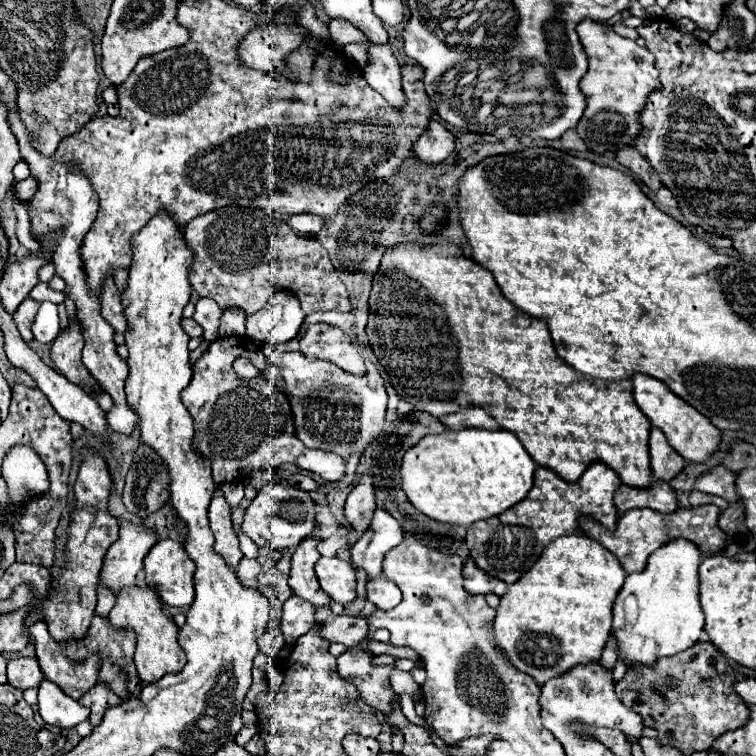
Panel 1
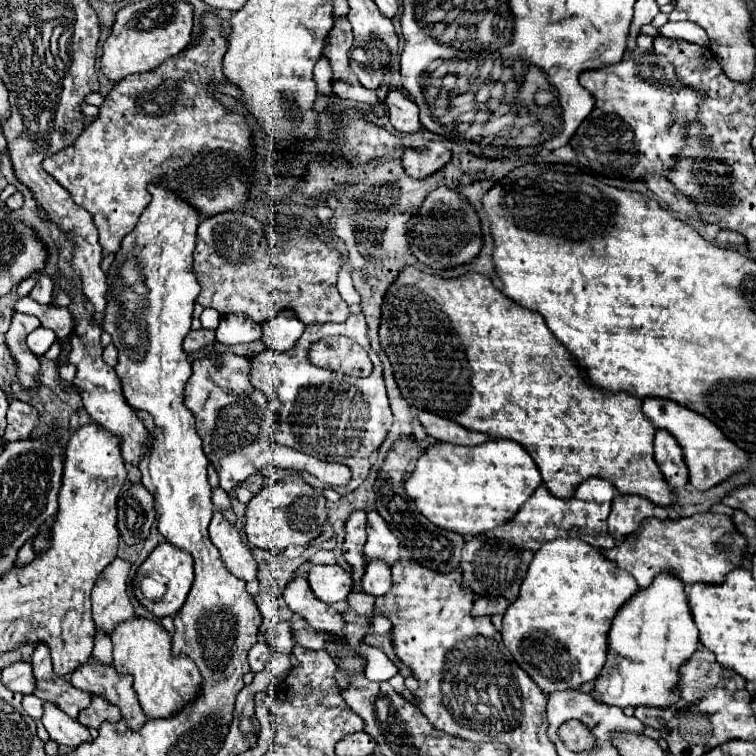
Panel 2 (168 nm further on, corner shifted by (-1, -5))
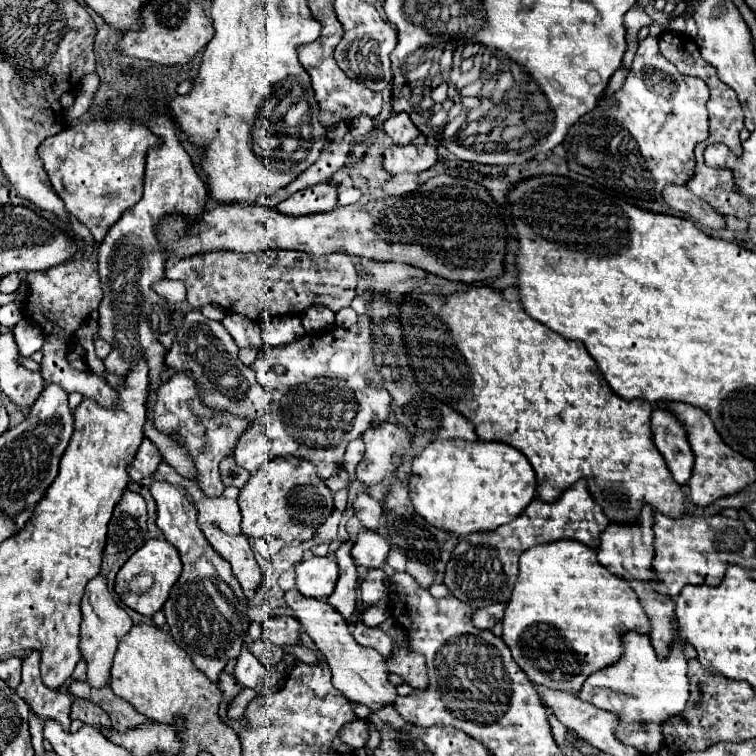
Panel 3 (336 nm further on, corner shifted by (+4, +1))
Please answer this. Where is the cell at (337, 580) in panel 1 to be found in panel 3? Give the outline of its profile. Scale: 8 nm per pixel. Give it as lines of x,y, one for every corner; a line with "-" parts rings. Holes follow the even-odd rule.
310,558
296,564
296,588
316,600
326,600
336,588
338,564
330,558

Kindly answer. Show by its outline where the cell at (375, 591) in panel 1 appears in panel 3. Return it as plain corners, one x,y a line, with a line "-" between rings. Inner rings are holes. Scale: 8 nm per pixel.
362,530
354,542
352,558
360,566
368,570
376,570
376,568
382,568
382,564
386,562
388,550
390,550
390,544
382,536
372,534
370,530

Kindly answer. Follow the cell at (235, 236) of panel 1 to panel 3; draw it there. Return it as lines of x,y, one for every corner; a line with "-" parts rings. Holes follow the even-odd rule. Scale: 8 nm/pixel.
232,250
204,252
188,258
170,256
166,262
166,278
182,280
186,284
188,304
192,308
216,304
226,312
238,312
256,322
260,322
260,318
274,318
276,314
302,314
304,310
316,304
324,304
332,312
338,312
340,308
350,306
358,286
358,274
348,254
334,252
326,256
314,256
300,250
264,250
262,258
258,254
240,254

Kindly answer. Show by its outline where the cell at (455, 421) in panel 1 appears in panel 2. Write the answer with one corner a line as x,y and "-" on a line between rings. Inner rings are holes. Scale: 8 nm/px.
421,412
421,416
417,420
423,424
425,432
429,436
433,436
437,442
449,442
449,444
459,444
459,446
477,446
477,444
483,444
489,440
489,436
461,428
461,424
441,418
441,416

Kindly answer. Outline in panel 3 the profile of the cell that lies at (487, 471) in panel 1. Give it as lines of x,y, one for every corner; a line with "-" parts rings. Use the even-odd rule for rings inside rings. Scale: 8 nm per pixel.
430,442
412,460
408,482
410,500
416,512
432,526
454,534
496,530
512,522
536,496
536,474
528,458
504,442

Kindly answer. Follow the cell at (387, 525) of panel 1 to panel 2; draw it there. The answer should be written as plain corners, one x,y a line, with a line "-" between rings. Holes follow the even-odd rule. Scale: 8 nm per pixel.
367,512
367,544
365,544
365,558
367,560
385,560
385,562
399,562
399,542
385,524
385,520
375,512

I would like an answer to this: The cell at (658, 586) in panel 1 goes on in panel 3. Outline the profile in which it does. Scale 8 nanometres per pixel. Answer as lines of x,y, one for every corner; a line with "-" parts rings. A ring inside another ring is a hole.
626,632
622,638
620,660
590,674
580,690
580,700
592,702
594,706
620,716
620,720
624,722
624,726
620,726
620,738
624,738
624,742
628,742
630,746
640,746
644,754
660,750
664,744
660,722
680,714
688,700
684,644
684,638
676,636
668,648
668,656
660,658
648,634

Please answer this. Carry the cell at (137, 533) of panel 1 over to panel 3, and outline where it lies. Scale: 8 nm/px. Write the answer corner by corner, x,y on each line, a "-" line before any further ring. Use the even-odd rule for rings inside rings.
102,574
94,576
86,584
86,592
82,598
82,630
80,630
80,650
82,650
82,658
88,662
88,682
92,686
100,688
108,682
116,646
128,634
130,628
132,628
132,620
126,614
126,610
120,604
116,604
114,596
110,594
106,576

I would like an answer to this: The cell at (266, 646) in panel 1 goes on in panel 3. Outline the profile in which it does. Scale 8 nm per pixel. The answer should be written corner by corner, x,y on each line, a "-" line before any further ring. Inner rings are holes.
244,646
240,658
236,660
236,668
234,668
234,678
246,686
246,688
254,688
260,690
264,686
264,678
266,678
266,668
260,664
260,660

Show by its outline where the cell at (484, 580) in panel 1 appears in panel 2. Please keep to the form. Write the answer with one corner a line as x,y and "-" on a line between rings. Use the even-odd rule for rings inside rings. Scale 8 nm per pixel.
477,598
473,604
473,616
493,616
503,614
509,602
505,598

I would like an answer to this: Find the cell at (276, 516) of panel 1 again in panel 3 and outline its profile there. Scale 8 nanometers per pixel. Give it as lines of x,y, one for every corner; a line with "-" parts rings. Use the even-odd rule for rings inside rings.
274,458
266,462
240,490
242,534
248,538
274,536
288,542
312,538
318,524
324,524
332,514
332,492
318,478
314,466
302,458

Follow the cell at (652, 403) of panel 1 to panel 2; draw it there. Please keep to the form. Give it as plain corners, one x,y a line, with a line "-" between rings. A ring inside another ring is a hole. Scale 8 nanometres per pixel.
645,398
643,400
643,414
653,422
655,428
665,428
675,436
679,446
683,448
685,462
689,468
689,482
699,490
705,492
721,482
725,482
729,476
747,470
747,454
737,448
725,434
711,422
705,420
705,416
673,402
673,400
661,400
661,398

